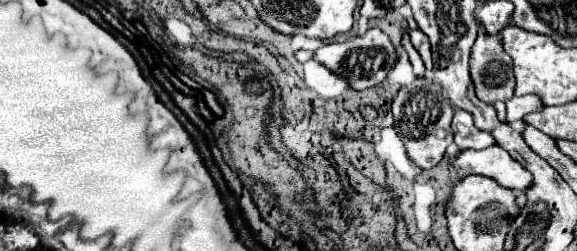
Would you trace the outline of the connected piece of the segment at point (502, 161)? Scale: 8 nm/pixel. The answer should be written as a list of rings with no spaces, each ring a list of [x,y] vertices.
[[[490,146],[484,150],[464,150],[456,158],[456,172],[458,178],[464,178],[466,174],[490,176],[512,190],[526,190],[532,186],[532,174],[524,170],[522,164],[512,160],[512,156],[500,146]]]

